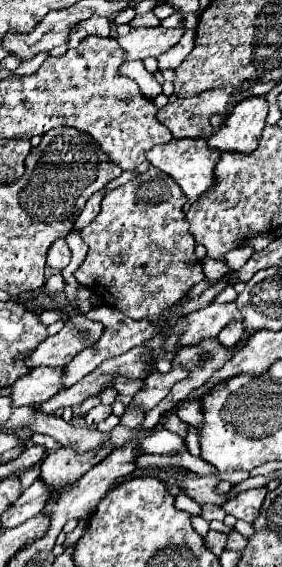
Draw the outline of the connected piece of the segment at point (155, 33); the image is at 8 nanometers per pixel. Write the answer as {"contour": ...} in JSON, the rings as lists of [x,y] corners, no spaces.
{"contour":[[[140,27],[132,29],[128,35],[116,37],[118,45],[126,53],[126,61],[146,59],[146,57],[160,57],[164,51],[174,47],[184,29],[164,29],[164,27]]]}

